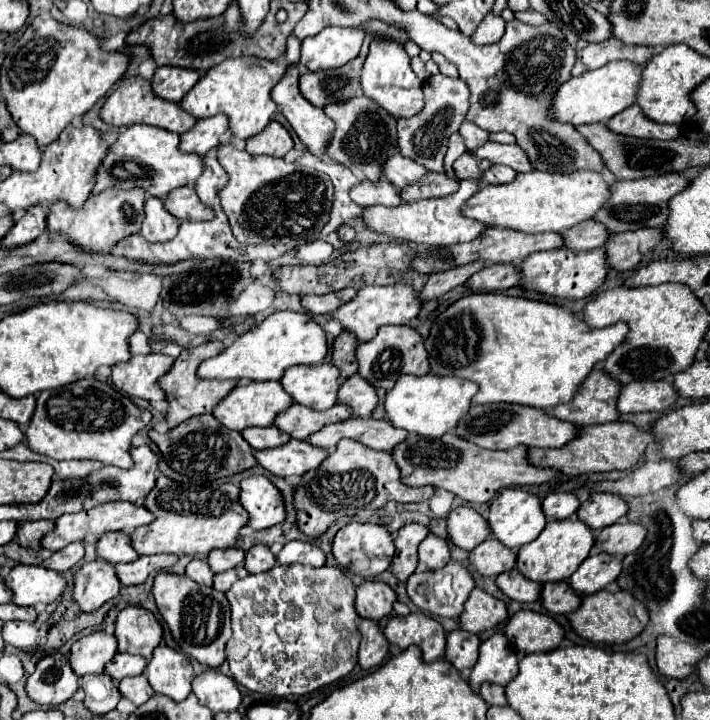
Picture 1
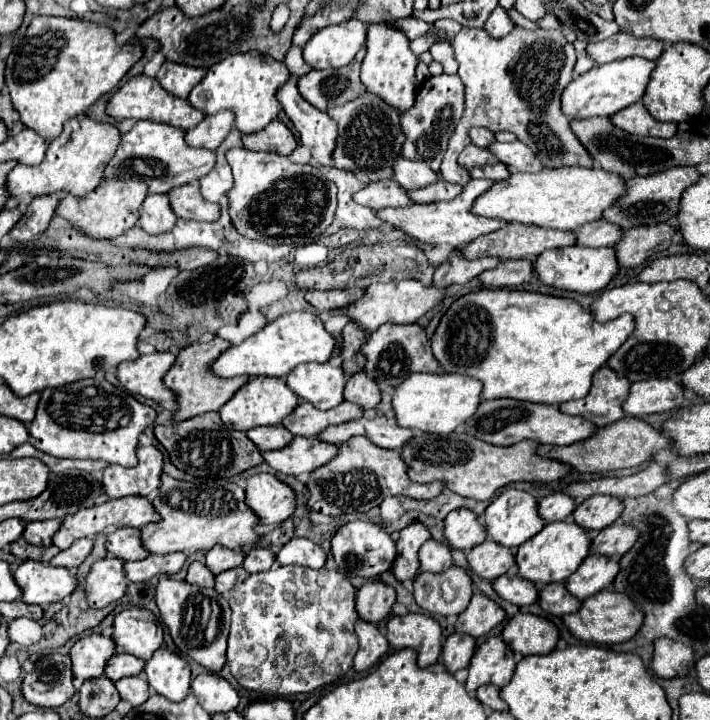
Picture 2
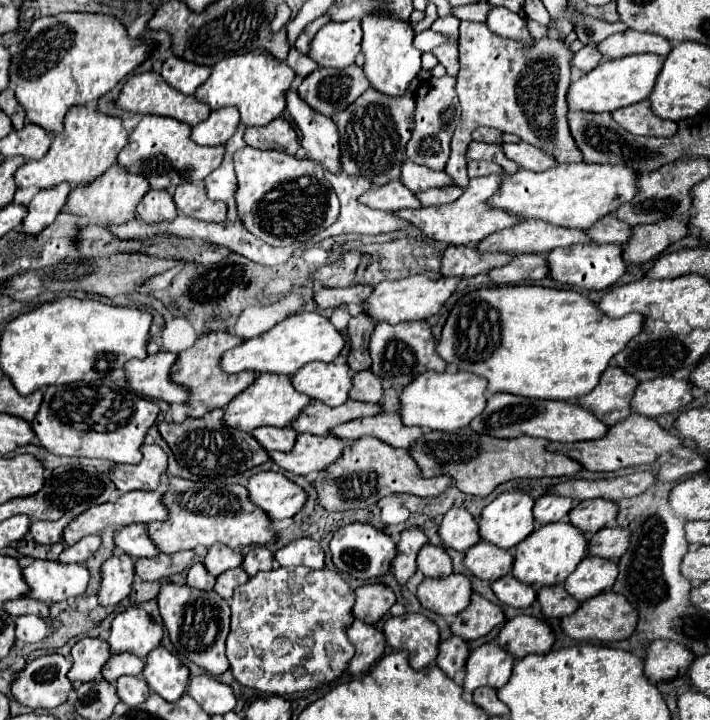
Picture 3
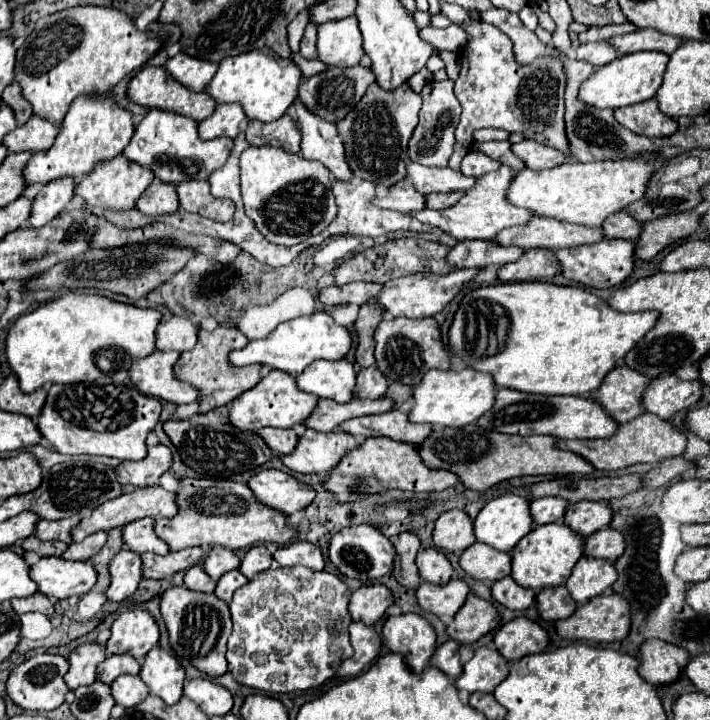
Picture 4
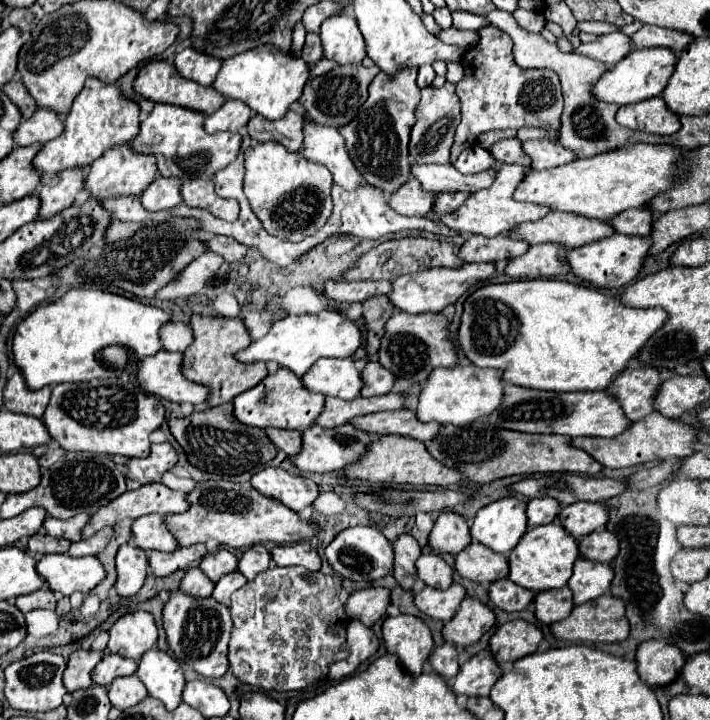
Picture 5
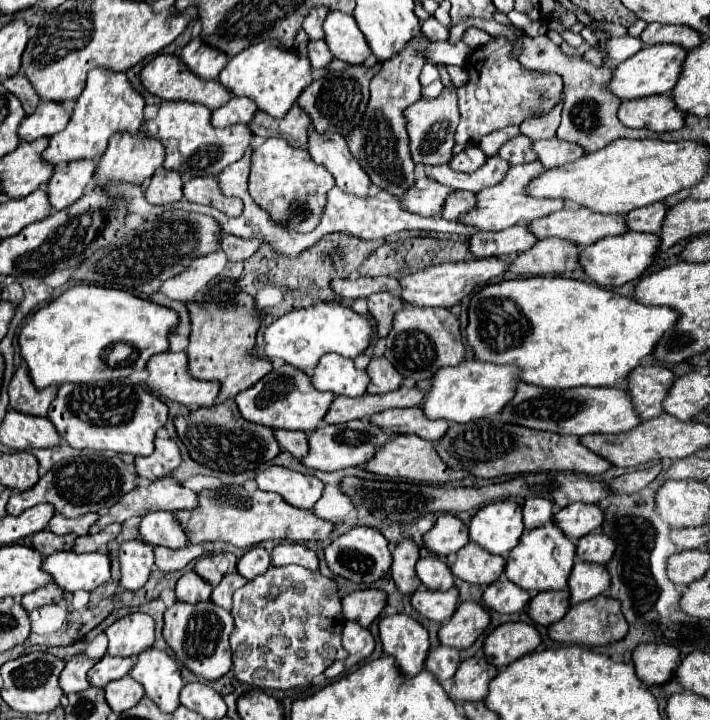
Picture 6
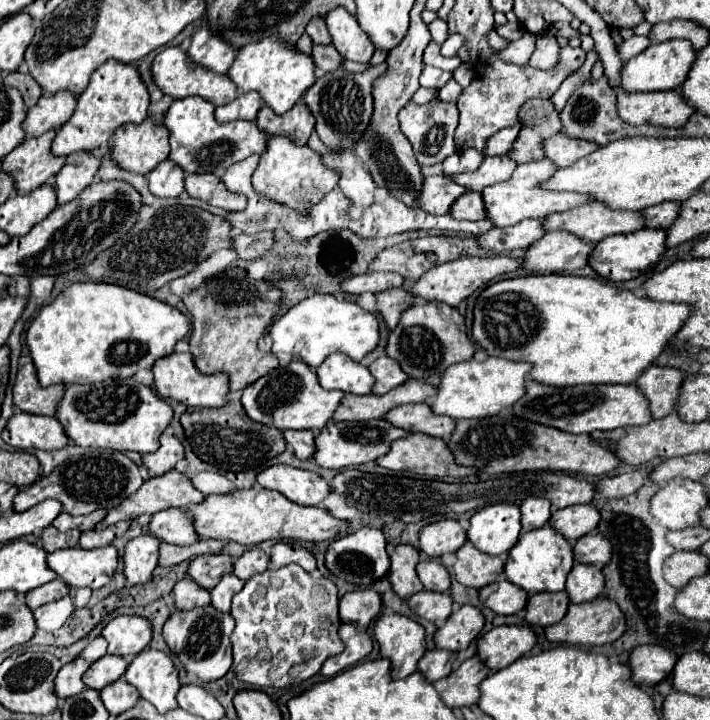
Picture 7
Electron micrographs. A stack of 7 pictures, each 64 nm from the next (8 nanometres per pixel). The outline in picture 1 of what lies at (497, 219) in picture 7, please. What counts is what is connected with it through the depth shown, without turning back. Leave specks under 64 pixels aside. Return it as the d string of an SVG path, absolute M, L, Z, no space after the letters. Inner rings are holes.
M460 182L460 190L444 196L444 198L432 198L432 200L416 200L416 202L402 202L396 208L388 206L370 206L364 210L364 224L370 230L386 232L396 240L414 242L414 244L430 244L430 246L452 246L460 242L470 242L476 238L476 234L482 234L488 226L482 222L472 222L472 218L464 218L460 210L464 208L464 202L468 202L468 196L476 194L480 190L482 182Z

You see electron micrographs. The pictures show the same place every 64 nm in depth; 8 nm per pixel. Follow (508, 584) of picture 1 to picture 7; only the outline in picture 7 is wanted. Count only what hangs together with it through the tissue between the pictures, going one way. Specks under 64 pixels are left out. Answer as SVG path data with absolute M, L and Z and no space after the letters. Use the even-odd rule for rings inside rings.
M498 580L480 590L480 602L496 614L516 614L526 606L528 594L508 580Z

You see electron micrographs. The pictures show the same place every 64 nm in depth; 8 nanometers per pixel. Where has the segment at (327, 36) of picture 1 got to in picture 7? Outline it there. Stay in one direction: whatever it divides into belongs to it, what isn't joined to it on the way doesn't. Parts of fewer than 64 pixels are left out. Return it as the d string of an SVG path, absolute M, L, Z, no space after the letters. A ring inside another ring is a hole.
M336 8L326 14L326 26L332 36L332 44L336 50L346 58L354 62L368 62L374 54L372 40L368 34L360 28L358 20L348 14L344 8Z

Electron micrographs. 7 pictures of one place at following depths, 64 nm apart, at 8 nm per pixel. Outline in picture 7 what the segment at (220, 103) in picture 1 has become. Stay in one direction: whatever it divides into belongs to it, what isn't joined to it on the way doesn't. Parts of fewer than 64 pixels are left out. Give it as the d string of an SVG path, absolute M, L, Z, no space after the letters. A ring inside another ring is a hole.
M268 36L268 38L260 40L260 42L252 42L248 46L242 46L238 50L238 56L236 56L232 68L228 70L228 76L238 86L240 92L256 90L256 92L260 92L262 100L276 114L284 114L316 82L314 70L316 70L316 64L312 62L310 54L300 52L298 48L294 48L288 42L284 42L282 38Z

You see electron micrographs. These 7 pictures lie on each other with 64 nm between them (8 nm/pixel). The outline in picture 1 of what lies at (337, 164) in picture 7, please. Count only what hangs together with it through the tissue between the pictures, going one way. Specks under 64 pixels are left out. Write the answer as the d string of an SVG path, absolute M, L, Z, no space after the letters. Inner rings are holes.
M290 66L284 78L274 86L272 100L278 104L284 118L290 122L304 146L318 158L324 158L334 122L322 108L312 106L298 90L298 66Z

